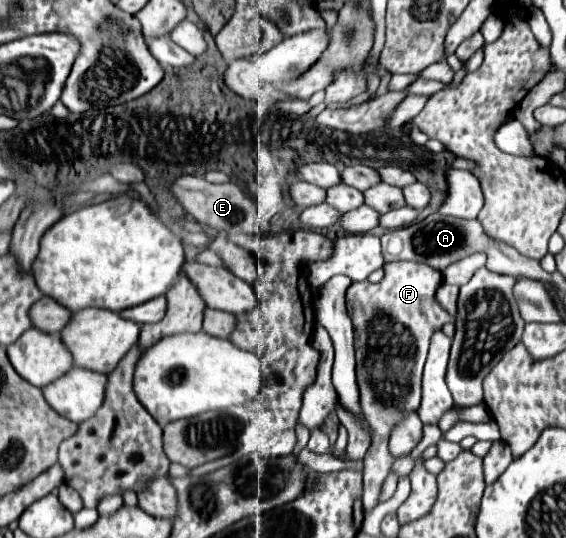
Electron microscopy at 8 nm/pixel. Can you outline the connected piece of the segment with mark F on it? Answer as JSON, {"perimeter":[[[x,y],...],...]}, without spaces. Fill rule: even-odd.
{"perimeter":[[[392,261],[384,263],[384,277],[380,283],[358,281],[348,287],[346,309],[354,323],[360,403],[368,423],[374,427],[372,451],[368,451],[362,471],[366,509],[378,503],[382,481],[394,465],[394,459],[388,455],[388,437],[392,425],[420,407],[420,381],[432,331],[442,329],[442,325],[448,321],[454,323],[454,317],[450,317],[434,297],[440,283],[440,271],[424,263]]]}

